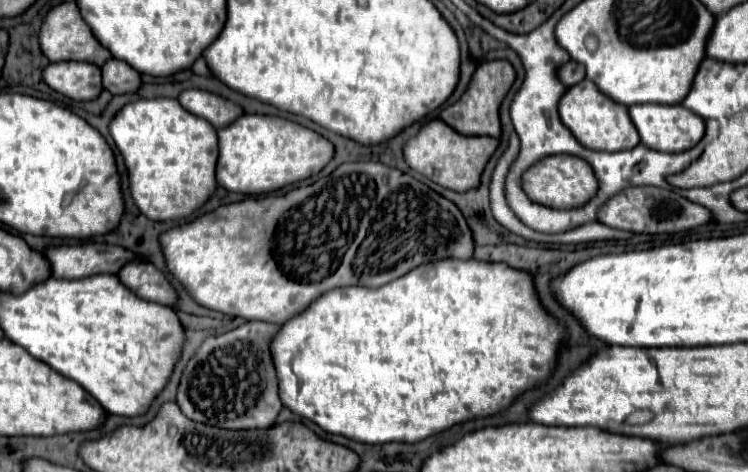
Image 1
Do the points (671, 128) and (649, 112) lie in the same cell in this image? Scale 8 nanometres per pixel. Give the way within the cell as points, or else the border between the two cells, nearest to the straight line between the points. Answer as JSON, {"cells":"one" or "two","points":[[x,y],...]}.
{"cells":"one","points":[[670,125],[661,125],[657,116]]}

